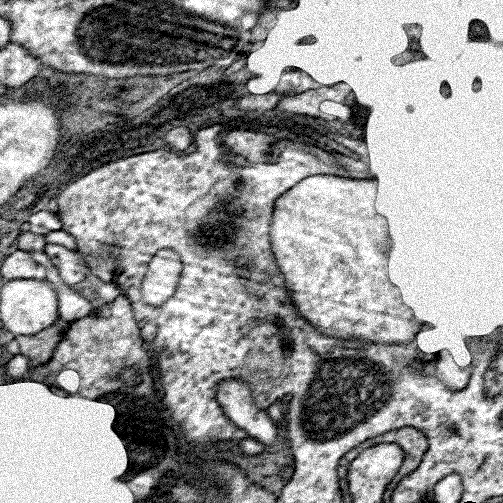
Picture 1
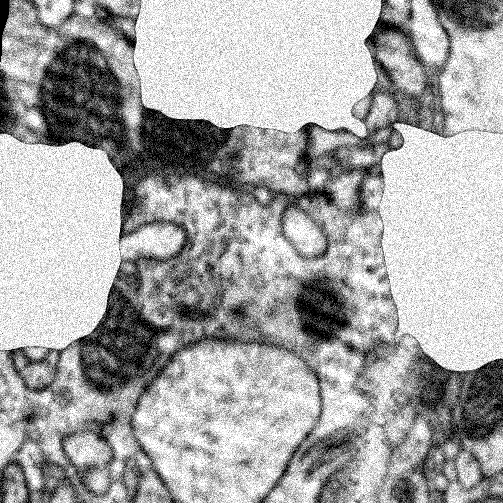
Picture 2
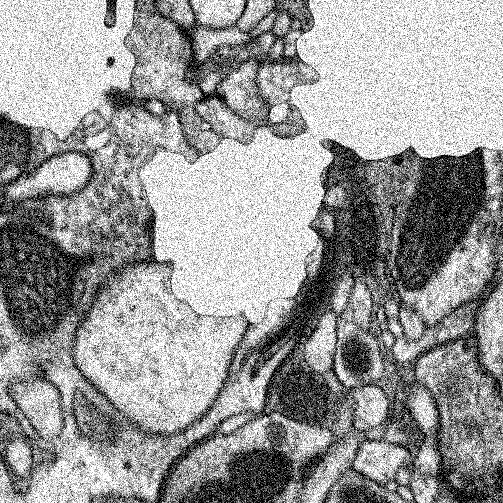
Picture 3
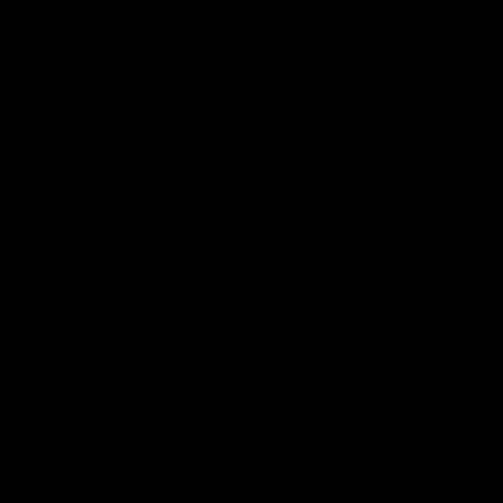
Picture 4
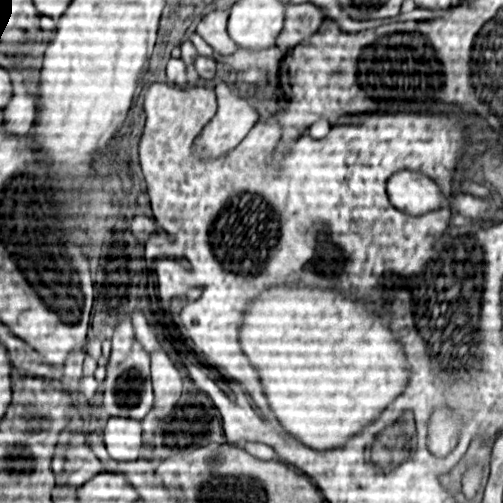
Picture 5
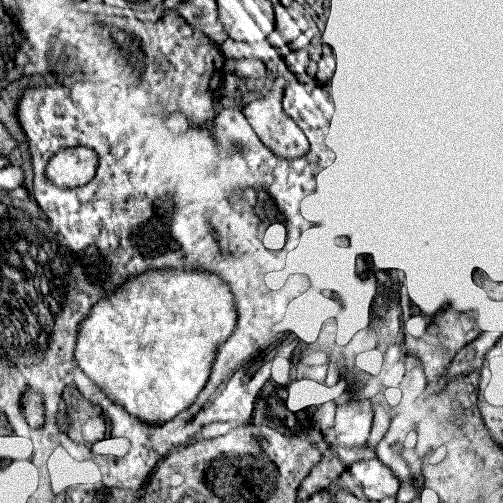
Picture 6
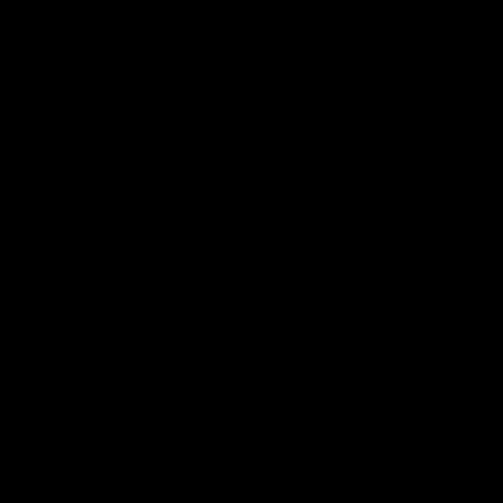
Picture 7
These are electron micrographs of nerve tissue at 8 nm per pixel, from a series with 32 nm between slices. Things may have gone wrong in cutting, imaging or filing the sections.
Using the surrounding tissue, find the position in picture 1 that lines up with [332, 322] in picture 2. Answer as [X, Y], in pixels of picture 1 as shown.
[225, 210]

